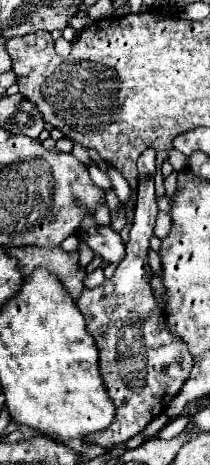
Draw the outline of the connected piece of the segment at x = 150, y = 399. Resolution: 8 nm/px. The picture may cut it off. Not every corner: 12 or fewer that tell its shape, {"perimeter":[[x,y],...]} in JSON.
{"perimeter":[[154,151],[138,159],[126,257],[76,305],[116,417],[82,441],[138,435],[194,359],[150,287]]}

